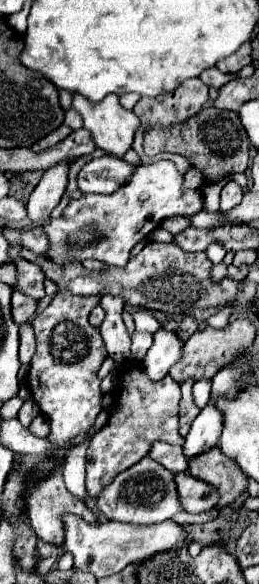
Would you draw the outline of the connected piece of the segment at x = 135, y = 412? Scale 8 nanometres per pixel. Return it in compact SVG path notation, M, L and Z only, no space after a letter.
M130 361L118 371L118 399L120 409L114 413L106 427L102 427L86 449L86 489L90 497L98 497L104 487L108 487L118 473L130 469L150 451L154 441L166 441L172 445L182 445L184 439L178 433L178 401L180 385L168 375L160 381L150 381L138 361Z

